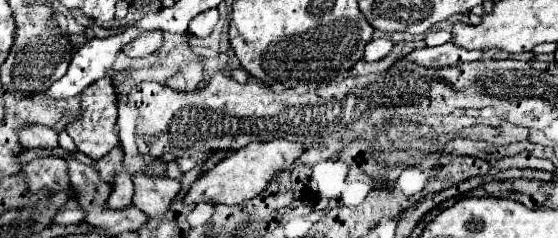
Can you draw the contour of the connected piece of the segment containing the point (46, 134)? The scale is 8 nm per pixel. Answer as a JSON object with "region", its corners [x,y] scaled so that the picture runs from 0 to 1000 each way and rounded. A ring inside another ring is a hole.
{"region":[[[52,525],[52,534],[38,534],[38,550],[30,550],[38,609],[48,618],[81,618],[81,626],[95,626],[102,618],[102,559],[88,534],[73,534],[73,525]]]}

